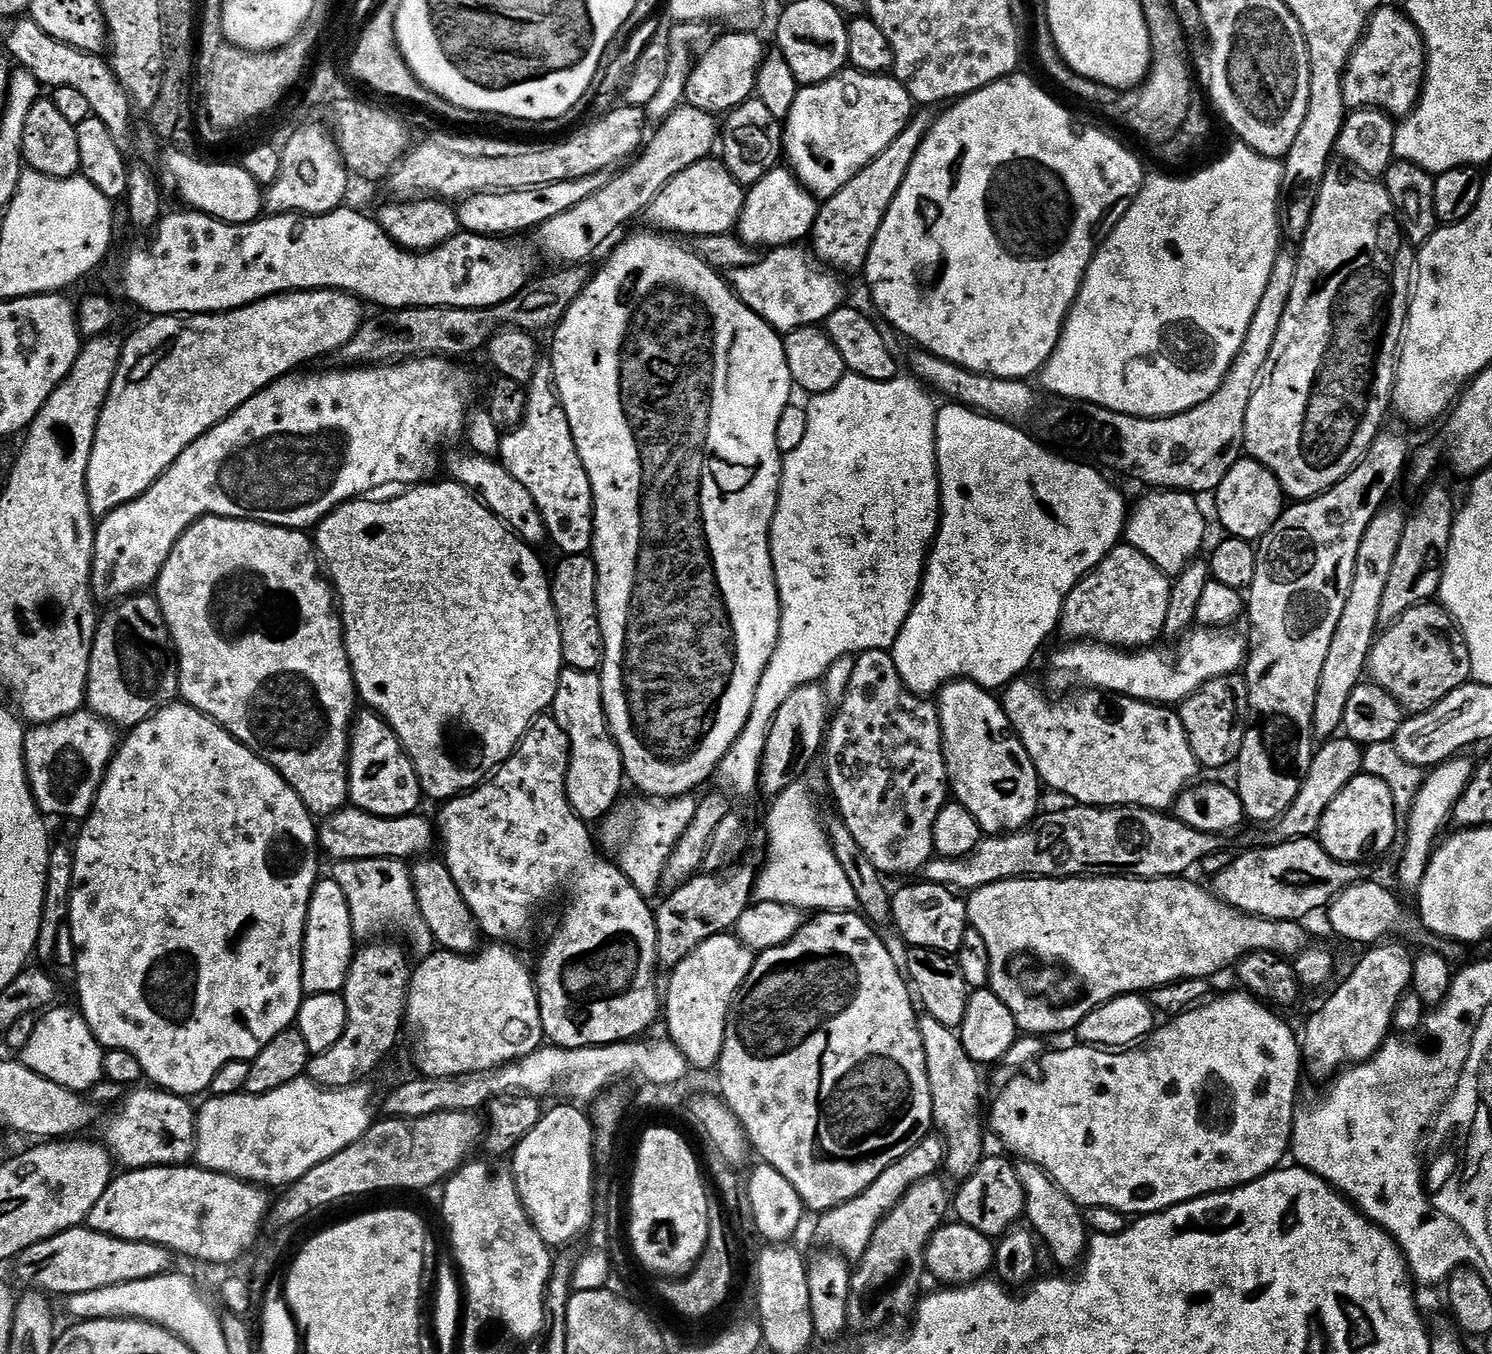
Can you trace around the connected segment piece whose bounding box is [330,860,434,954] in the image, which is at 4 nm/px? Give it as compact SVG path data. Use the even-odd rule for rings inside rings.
M342 860L333 868L336 869L330 872L330 876L338 882L338 886L342 886L342 894L346 894L352 919L352 935L357 941L368 942L379 937L376 935L387 928L397 928L412 939L413 946L420 954L427 953L433 947L433 936L419 912L412 873L405 861Z

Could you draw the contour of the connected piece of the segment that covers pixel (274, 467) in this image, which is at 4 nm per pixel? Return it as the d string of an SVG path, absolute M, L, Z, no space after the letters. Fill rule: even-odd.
M441 355L438 356L421 356L419 358L413 358L405 360L399 364L382 364L379 366L344 366L339 370L341 372L308 372L305 371L303 374L289 374L283 376L280 380L275 380L269 388L263 388L258 394L254 394L254 398L250 398L242 406L238 406L238 410L234 410L228 415L222 422L218 422L214 427L209 430L206 434L202 434L202 438L198 438L190 446L186 446L186 450L182 450L182 454L178 454L178 458L172 465L167 468L161 476L154 481L152 485L145 490L141 496L134 498L130 502L126 502L122 506L118 506L110 514L106 514L99 523L96 524L96 537L94 538L94 550L92 551L92 594L97 601L103 602L115 602L125 596L132 596L139 593L141 590L148 590L155 585L157 578L160 576L160 571L164 569L164 563L170 558L172 548L175 546L177 540L180 539L180 535L187 530L191 524L195 524L197 520L202 516L225 516L226 518L234 518L235 520L257 520L263 524L273 524L279 528L295 528L297 530L308 530L313 526L320 523L324 517L329 516L333 510L340 504L344 504L347 500L354 500L357 498L367 497L375 488L384 488L387 484L404 484L400 486L415 486L422 484L433 479L432 476L436 472L436 447L439 444L452 444L456 439L463 437L466 432L466 425L468 423L468 414L470 411L470 405L473 403L472 400L472 376L464 368L459 368L457 361L452 358L445 358Z

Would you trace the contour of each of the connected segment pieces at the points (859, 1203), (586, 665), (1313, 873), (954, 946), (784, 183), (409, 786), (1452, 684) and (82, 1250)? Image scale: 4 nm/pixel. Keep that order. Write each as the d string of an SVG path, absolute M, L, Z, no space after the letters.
M929 1134L925 1140L918 1142L910 1154L906 1154L898 1162L894 1162L862 1194L856 1198L850 1198L838 1206L834 1206L829 1212L823 1213L816 1224L816 1236L821 1240L821 1245L827 1246L831 1251L844 1257L848 1262L859 1262L864 1258L864 1251L870 1246L874 1236L874 1230L882 1222L882 1218L905 1194L920 1180L928 1176L937 1175L944 1165L944 1150L946 1144L939 1135Z
M588 554L564 556L561 561L556 569L551 569L550 587L554 610L558 614L558 626L562 634L562 658L567 667L577 668L583 672L596 672L604 663L604 639L598 618L598 570L596 569L596 561Z
M1309 838L1307 840L1285 840L1271 845L1273 848L1256 848L1253 852L1244 852L1237 855L1214 877L1215 895L1219 896L1224 903L1231 908L1237 908L1240 912L1245 912L1247 916L1261 916L1267 920L1295 920L1303 921L1303 916L1308 916L1311 912L1327 909L1338 894L1342 894L1350 886L1359 884L1365 879L1365 865L1363 863L1347 864L1341 860L1330 858L1326 850L1322 847L1319 839Z
M919 883L908 884L891 893L891 923L896 924L905 945L955 954L962 946L962 934L966 934L970 926L967 903L951 888L944 888L941 884Z
M777 166L747 189L735 231L742 242L757 250L796 246L811 237L817 215L816 197L800 187L796 177L787 167Z
M371 710L361 711L352 721L348 742L348 799L353 808L386 818L413 815L422 801L418 774L408 751L392 727Z
M1439 603L1419 604L1377 635L1366 672L1371 683L1386 690L1405 713L1429 712L1454 690L1469 683L1470 650L1460 629Z
M81 1226L34 1242L34 1246L13 1257L10 1267L13 1278L25 1284L28 1287L25 1289L39 1290L44 1294L53 1292L56 1296L67 1298L74 1294L86 1294L86 1290L102 1290L102 1286L118 1286L122 1282L163 1276L173 1267L172 1260L173 1253L157 1244L114 1238Z

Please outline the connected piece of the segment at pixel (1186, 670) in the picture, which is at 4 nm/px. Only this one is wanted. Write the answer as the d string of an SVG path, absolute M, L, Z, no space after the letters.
M1200 626L1179 637L1176 656L1156 650L1109 648L1095 642L1072 642L1052 656L1052 668L1062 687L1081 684L1084 690L1129 696L1147 704L1179 706L1206 682L1239 673L1248 659L1249 641L1235 627Z

